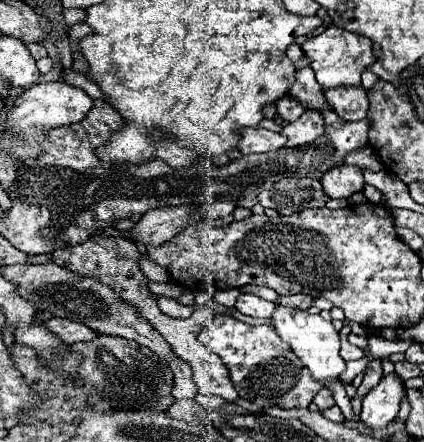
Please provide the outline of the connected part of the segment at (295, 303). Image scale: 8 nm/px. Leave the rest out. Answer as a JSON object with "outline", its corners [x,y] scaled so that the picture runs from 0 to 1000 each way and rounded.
{"outline":[[[693,667],[693,672],[660,672],[656,676],[656,686],[660,690],[679,690],[679,695],[698,695],[698,699],[712,699],[712,704],[722,704],[731,690],[736,690],[736,672],[726,672],[726,667]]]}

